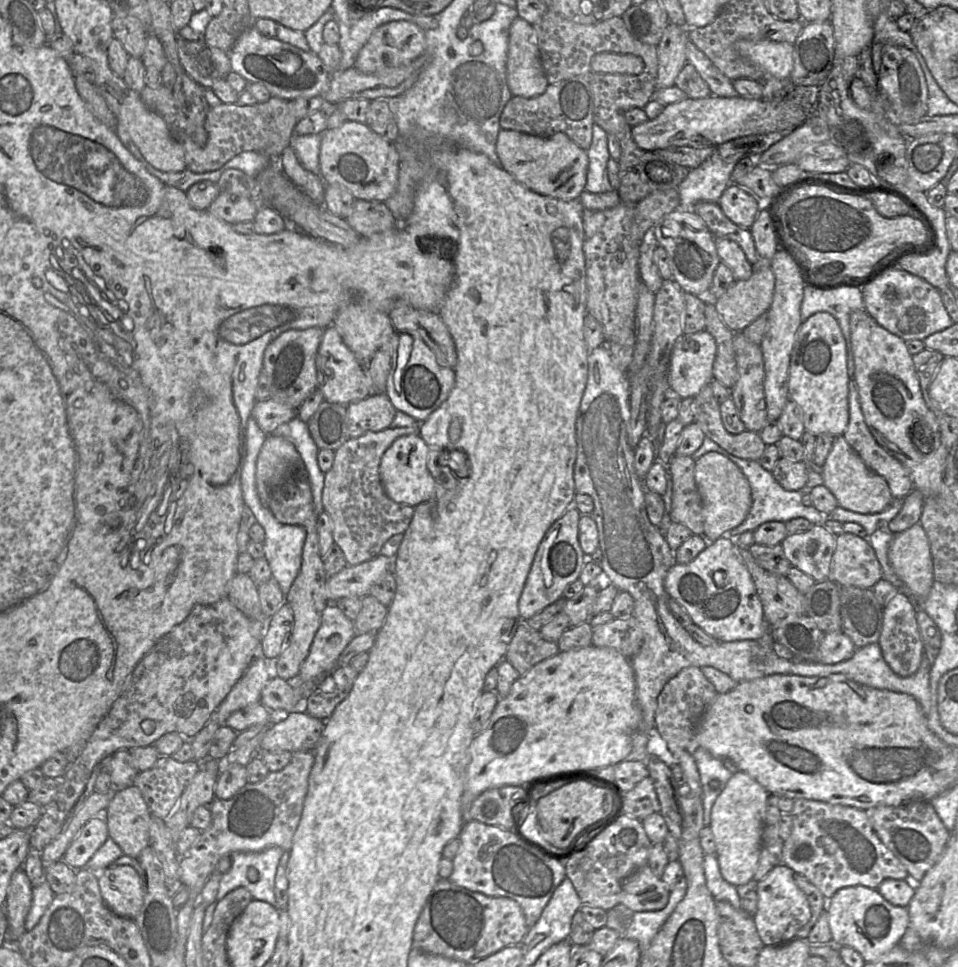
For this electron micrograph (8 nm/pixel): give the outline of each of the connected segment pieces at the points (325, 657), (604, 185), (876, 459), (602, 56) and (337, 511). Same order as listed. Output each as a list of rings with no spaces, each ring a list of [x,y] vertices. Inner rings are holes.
[[[329,602],[322,612],[321,625],[300,666],[296,681],[308,681],[338,667],[340,654],[355,635],[354,621],[346,617],[333,602]]]
[[[596,123],[592,126],[592,140],[587,149],[588,167],[584,190],[590,193],[611,191],[607,175],[607,161],[610,158],[607,133]]]
[[[853,379],[849,380],[848,404],[849,422],[843,434],[844,439],[871,471],[885,479],[892,494],[892,497],[894,499],[904,499],[914,489],[914,485],[910,478],[909,471],[903,466],[900,461],[888,454],[883,449],[883,447],[877,443],[877,441],[871,434],[869,428],[864,421],[857,387],[855,385],[855,380]]]
[[[600,52],[591,58],[590,66],[597,73],[639,74],[644,69],[643,59],[633,54]]]
[[[420,424],[411,427],[387,428],[379,432],[367,432],[358,438],[350,438],[335,451],[331,469],[325,474],[322,503],[332,521],[334,543],[343,551],[348,565],[368,561],[378,554],[389,538],[404,533],[414,515],[414,507],[396,503],[390,499],[383,488],[379,466],[384,452],[401,436],[419,434]]]

